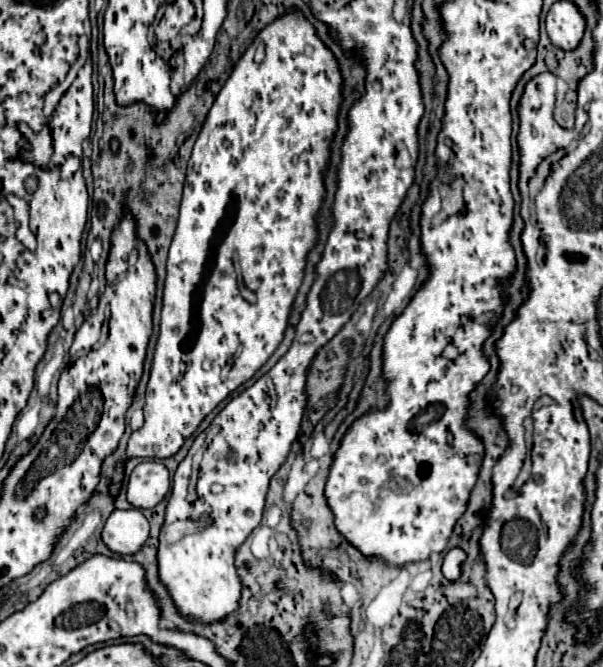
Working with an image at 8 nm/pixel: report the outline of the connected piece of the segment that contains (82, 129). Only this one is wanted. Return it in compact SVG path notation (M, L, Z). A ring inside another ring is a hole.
M87 59L77 80L75 80L66 93L63 95L57 105L57 110L51 118L51 132L53 132L53 140L55 140L55 164L63 164L63 160L69 156L69 154L75 154L75 156L81 156L81 144L83 140L89 138L89 132L91 132L91 118L93 118L93 85L92 82L92 60Z

